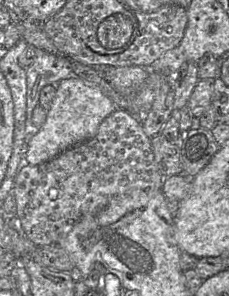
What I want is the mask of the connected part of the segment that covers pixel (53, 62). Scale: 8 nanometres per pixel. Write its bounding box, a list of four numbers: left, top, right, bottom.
[25,48,77,138]

